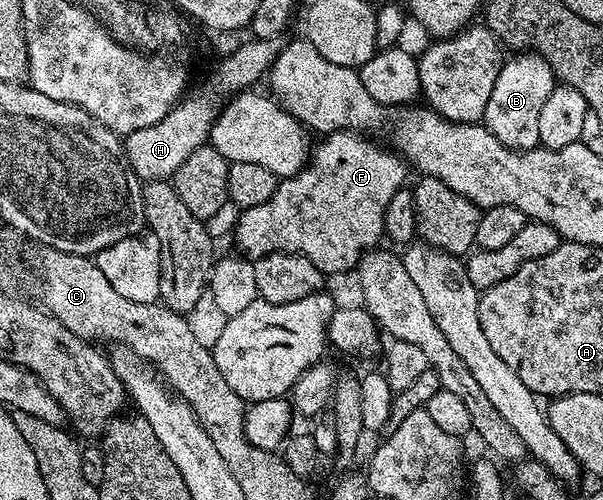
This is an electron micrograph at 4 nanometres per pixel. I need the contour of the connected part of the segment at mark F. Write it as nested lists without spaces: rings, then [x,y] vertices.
[[[350,131],[328,133],[322,139],[325,141],[312,149],[311,163],[293,176],[284,177],[267,202],[241,209],[235,229],[236,251],[246,258],[266,256],[272,252],[300,252],[323,274],[352,273],[361,257],[382,243],[385,236],[383,214],[387,212],[387,202],[391,202],[393,195],[406,183],[405,161],[396,151],[380,148],[367,137]]]

